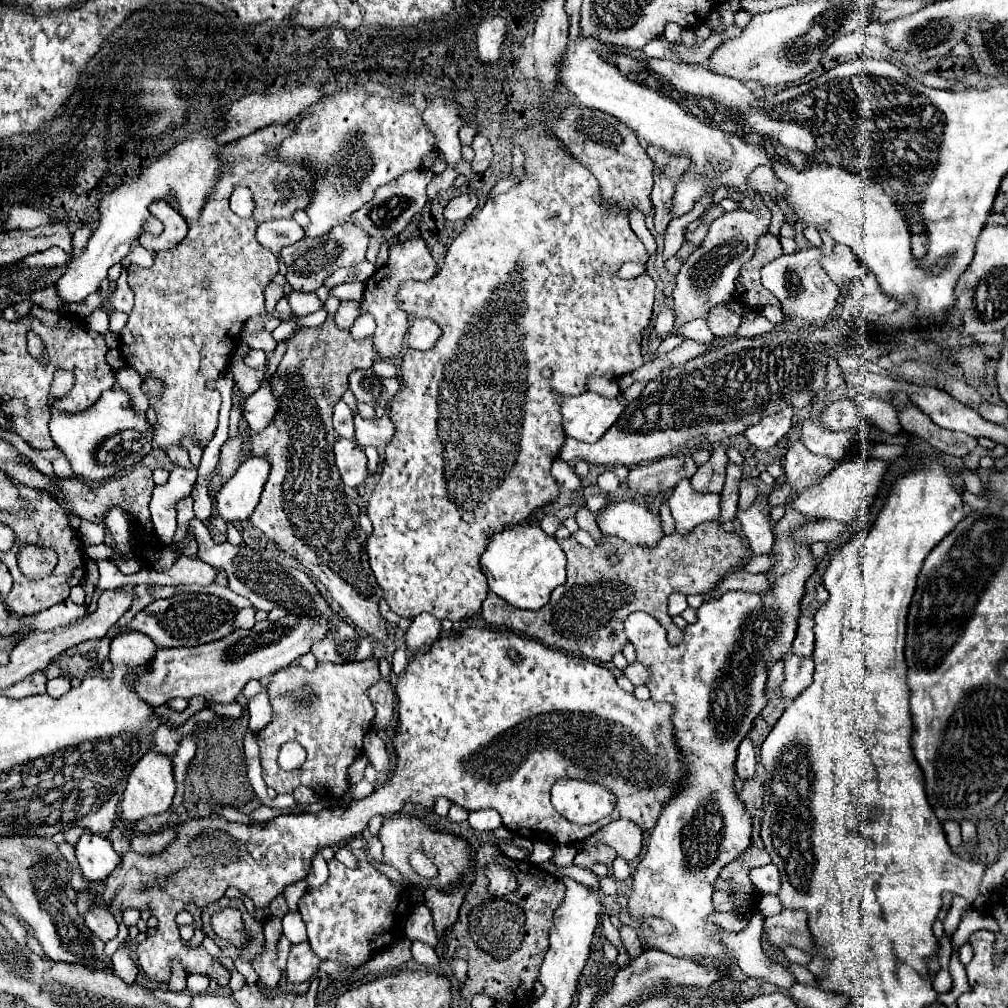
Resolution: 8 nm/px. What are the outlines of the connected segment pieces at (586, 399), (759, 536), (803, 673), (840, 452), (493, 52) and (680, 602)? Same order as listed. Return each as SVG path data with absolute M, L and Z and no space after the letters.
M585 392L579 396L557 394L557 398L561 406L565 436L579 442L597 442L625 408L625 404L617 398L609 400L595 392Z
M757 500L749 510L737 508L737 518L747 536L749 550L755 556L769 554L773 546L773 532L771 532L771 520L767 514L767 502Z
M787 654L783 660L785 660L785 680L781 686L781 694L787 700L793 700L813 682L815 666L811 658L801 658L795 654Z
M803 420L801 422L801 440L813 454L831 456L837 460L837 458L843 458L845 452L849 451L851 434L849 432L830 432L827 434L815 422Z
M491 16L485 18L479 28L477 28L477 51L478 56L483 62L495 64L495 60L499 58L499 48L505 36L505 20L499 16Z
M671 594L669 602L667 602L667 612L669 616L677 616L687 608L687 598L683 594Z

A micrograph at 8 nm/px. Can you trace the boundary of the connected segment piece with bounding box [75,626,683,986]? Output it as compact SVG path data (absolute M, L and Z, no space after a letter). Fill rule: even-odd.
M473 626L473 628L465 628L463 632L459 632L457 636L451 636L451 638L439 638L429 650L425 652L415 652L409 656L409 664L405 668L405 672L399 676L397 680L397 686L395 686L395 696L397 696L397 726L395 726L395 736L393 736L393 750L395 750L395 756L397 756L397 764L393 766L393 772L391 776L387 778L387 782L383 786L379 786L371 796L363 798L363 800L355 800L351 802L349 806L345 808L325 808L321 810L319 814L289 814L289 816L277 816L265 824L237 824L237 822L227 822L225 818L219 818L219 816L209 816L209 818L197 818L197 820L189 820L181 826L177 826L177 832L179 832L179 838L175 842L171 842L161 856L141 856L133 850L125 852L121 856L121 864L117 866L117 870L103 882L99 884L93 884L89 888L89 892L79 892L79 898L77 898L77 908L79 908L79 914L83 916L89 906L101 898L103 902L107 902L111 906L111 912L115 912L117 908L125 910L125 908L139 908L139 910L145 910L149 908L151 910L151 916L159 918L157 922L157 932L153 936L147 936L145 942L141 942L137 946L137 958L139 958L139 966L141 970L145 972L145 976L153 982L169 982L169 976L171 976L171 970L169 970L169 962L171 958L179 958L185 972L187 974L205 974L209 978L217 978L221 986L227 986L229 984L229 978L231 978L231 972L221 968L221 966L215 966L213 964L213 958L207 954L207 950L203 946L199 948L187 948L179 936L179 928L175 924L175 916L189 904L197 904L199 908L203 908L205 904L211 904L215 902L217 898L221 898L225 894L227 888L237 888L241 890L245 896L249 896L253 902L255 902L255 908L267 908L271 904L271 900L275 896L279 896L283 892L285 886L293 884L293 882L299 882L303 878L307 878L309 874L309 866L311 866L311 860L315 856L315 852L319 852L321 848L325 846L337 846L337 842L347 842L351 838L355 838L357 834L361 834L365 828L367 828L367 822L371 820L371 816L375 814L381 814L381 816L391 816L401 811L403 804L407 802L415 802L415 804L421 804L425 808L433 808L435 806L435 800L445 796L449 798L453 804L459 804L467 810L483 810L483 808L493 808L501 814L503 818L503 826L509 828L511 832L523 836L523 838L529 838L533 842L545 842L545 844L551 844L553 848L555 846L563 846L563 844L579 844L581 840L585 840L587 836L591 836L593 832L597 832L599 828L607 826L609 822L613 820L619 820L619 818L627 818L627 820L633 820L635 824L639 824L643 830L653 830L655 828L655 822L661 814L661 806L677 792L677 784L681 782L679 778L683 778L683 762L681 762L681 756L679 756L679 750L673 742L673 724L671 724L671 706L669 704L663 704L663 702L653 702L653 700L637 700L633 694L621 690L615 682L615 676L609 668L593 662L593 660L585 660L585 658L579 658L579 656L569 656L569 654L563 654L559 650L551 650L547 646L543 646L541 642L537 640L531 640L531 638L525 638L525 636L519 636L515 634L513 630L501 630L501 628L487 628L487 626ZM513 648L521 654L521 662L513 662L509 656L507 656L507 650ZM559 778L577 778L577 780L595 780L599 784L603 784L605 788L609 788L613 794L617 794L617 804L615 804L615 810L595 822L595 824L589 824L589 826L577 826L577 824L571 824L569 820L565 820L551 804L549 800L549 790L551 786L555 784L555 780Z

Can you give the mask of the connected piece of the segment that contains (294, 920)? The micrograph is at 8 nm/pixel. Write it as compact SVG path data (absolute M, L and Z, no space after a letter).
M287 912L283 916L283 936L287 936L291 944L299 944L299 942L307 940L305 922L299 912Z

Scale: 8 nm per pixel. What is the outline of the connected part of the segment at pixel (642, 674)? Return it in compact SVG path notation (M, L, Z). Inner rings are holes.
M627 664L623 670L621 670L621 674L625 676L625 678L629 678L631 682L633 682L633 686L639 686L639 684L645 684L647 682L647 678L651 676L651 672L649 670L645 670L641 664Z

